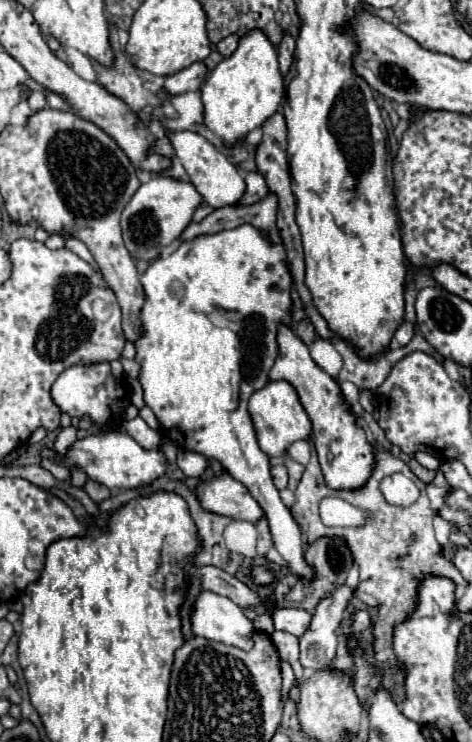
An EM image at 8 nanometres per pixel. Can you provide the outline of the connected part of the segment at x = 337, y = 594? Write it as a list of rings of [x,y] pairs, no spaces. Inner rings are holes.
[[[341,586],[317,604],[309,630],[299,638],[299,662],[303,664],[303,668],[325,668],[331,664],[339,644],[337,628],[345,618],[345,610],[351,596],[351,588]]]

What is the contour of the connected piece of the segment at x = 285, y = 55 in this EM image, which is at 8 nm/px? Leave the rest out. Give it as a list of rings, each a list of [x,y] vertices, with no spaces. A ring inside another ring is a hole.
[[[285,36],[281,46],[279,46],[279,68],[281,68],[281,74],[287,76],[291,64],[293,64],[293,52],[295,52],[295,38],[293,36]]]

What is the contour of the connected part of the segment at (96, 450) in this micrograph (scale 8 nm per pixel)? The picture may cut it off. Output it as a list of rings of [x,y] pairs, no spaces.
[[[111,430],[107,434],[89,434],[87,438],[77,440],[71,446],[65,460],[59,460],[53,450],[45,450],[43,456],[53,458],[55,462],[65,464],[65,466],[79,464],[91,480],[95,480],[99,484],[105,484],[107,488],[131,490],[131,488],[151,486],[157,478],[161,478],[167,472],[167,458],[161,450],[141,448],[129,434],[123,434],[121,430]]]

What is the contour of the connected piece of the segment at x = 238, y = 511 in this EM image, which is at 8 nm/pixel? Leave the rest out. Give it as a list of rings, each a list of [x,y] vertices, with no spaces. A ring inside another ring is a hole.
[[[227,472],[213,476],[211,480],[201,480],[195,486],[195,494],[199,494],[203,510],[211,510],[213,514],[247,522],[257,522],[259,518],[263,518],[263,510],[249,494],[249,490]]]

